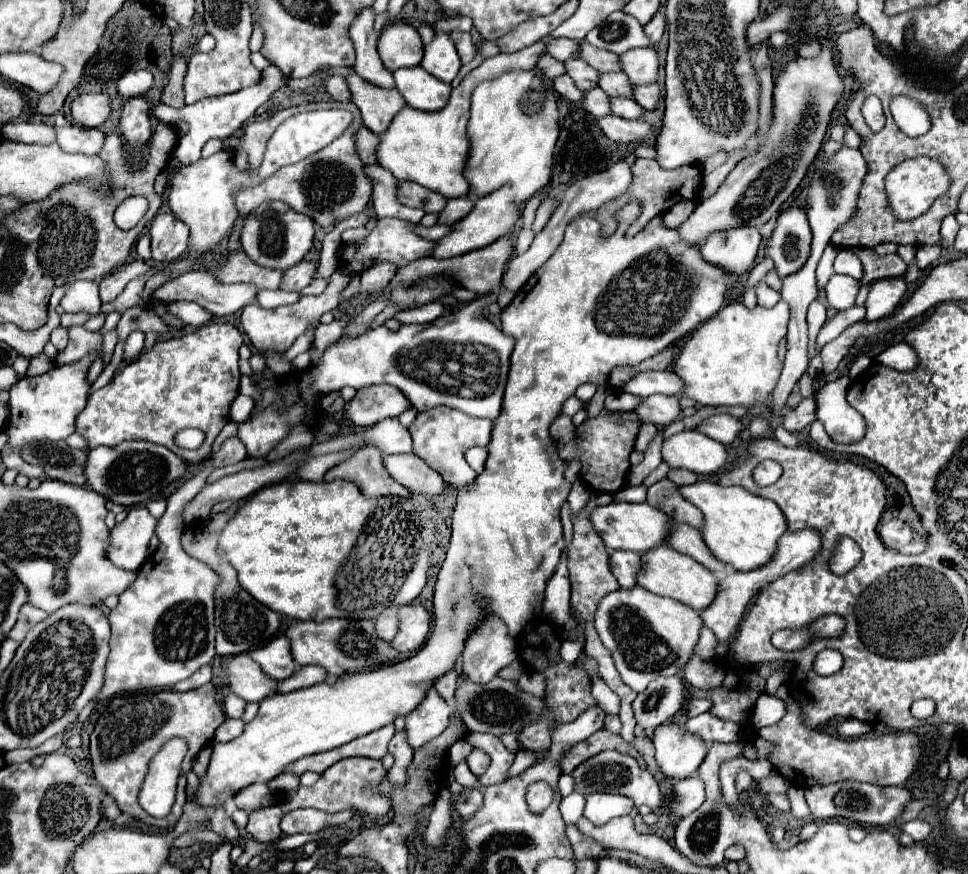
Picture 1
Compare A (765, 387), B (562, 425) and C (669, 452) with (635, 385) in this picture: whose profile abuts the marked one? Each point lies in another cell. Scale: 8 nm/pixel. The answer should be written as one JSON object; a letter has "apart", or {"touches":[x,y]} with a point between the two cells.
{"A":{"touches":[679,378]},"B":"apart","C":"apart"}

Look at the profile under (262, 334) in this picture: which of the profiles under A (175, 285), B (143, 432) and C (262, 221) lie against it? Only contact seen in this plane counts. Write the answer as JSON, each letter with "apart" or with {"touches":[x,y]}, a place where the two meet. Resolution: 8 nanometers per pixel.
{"A":{"touches":[249,304]},"B":{"touches":[243,333]},"C":"apart"}

